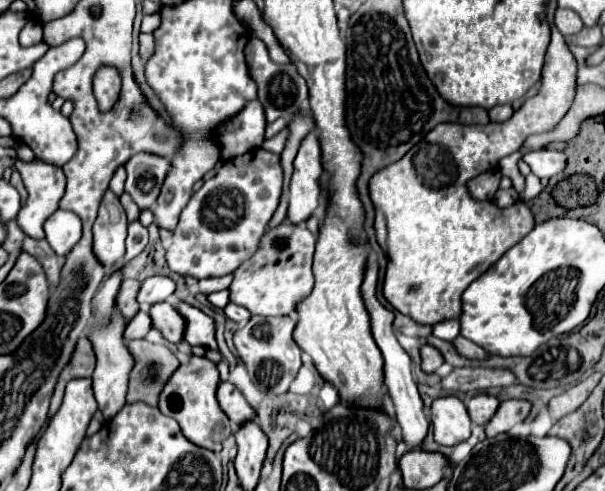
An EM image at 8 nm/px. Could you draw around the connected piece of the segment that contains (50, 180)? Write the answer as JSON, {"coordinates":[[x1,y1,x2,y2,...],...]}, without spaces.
{"coordinates":[[16,160,16,168,22,174,24,186,28,190,28,200,20,208,16,222,22,232,34,240,44,238,44,222,58,210,58,202,64,196,66,178,60,166,42,164,34,160,30,164]]}

